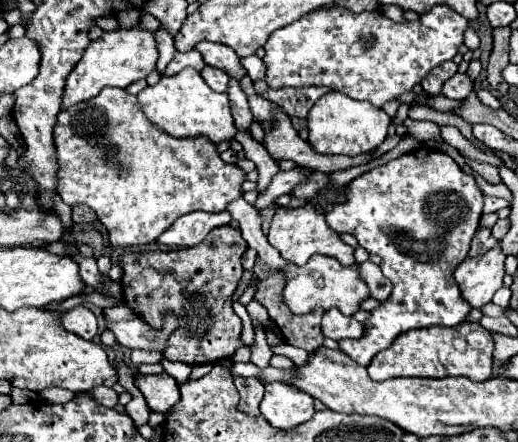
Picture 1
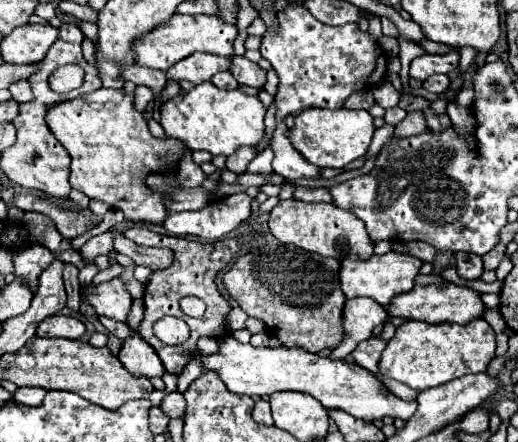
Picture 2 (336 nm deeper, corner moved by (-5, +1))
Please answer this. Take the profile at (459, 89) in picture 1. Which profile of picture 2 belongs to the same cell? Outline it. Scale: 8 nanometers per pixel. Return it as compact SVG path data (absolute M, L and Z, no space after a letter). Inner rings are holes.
M436 74L436 76L432 76L432 78L426 78L424 82L422 82L422 88L426 90L426 92L430 92L430 94L440 94L440 92L444 92L444 90L448 90L448 76L444 76L444 74Z

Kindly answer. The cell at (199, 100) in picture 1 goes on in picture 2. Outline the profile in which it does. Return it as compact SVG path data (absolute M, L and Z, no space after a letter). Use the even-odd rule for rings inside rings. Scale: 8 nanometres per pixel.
M212 82L194 86L186 96L176 96L160 108L160 124L170 138L180 140L190 150L206 150L212 156L230 156L240 146L256 146L264 136L266 108L258 96L248 96L242 90L220 90Z

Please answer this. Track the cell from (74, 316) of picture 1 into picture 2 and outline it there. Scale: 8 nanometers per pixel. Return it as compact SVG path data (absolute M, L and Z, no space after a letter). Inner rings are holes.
M48 316L46 320L42 320L36 328L36 336L42 338L70 338L70 340L78 340L84 334L84 324L78 318L72 316Z

